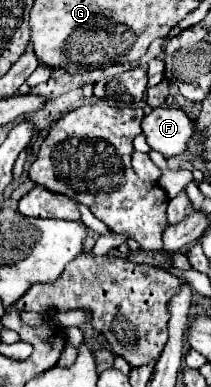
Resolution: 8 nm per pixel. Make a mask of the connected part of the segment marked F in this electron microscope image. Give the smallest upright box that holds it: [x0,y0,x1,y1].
[142,108,194,158]

